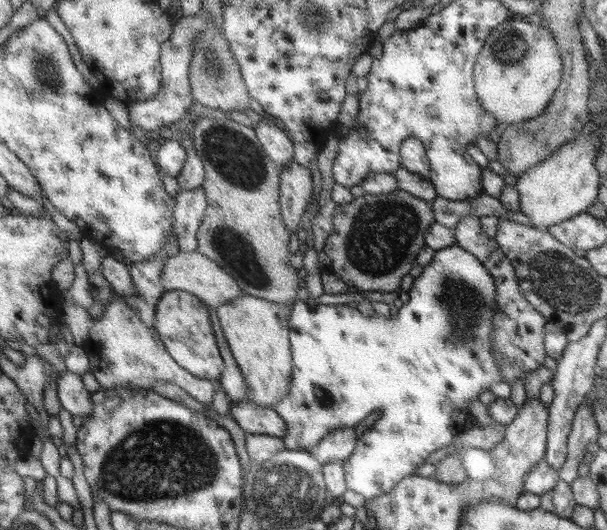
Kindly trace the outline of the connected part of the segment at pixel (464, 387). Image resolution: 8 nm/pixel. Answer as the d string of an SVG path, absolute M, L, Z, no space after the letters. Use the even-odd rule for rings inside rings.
M449 245L439 251L435 251L433 259L422 268L421 275L414 279L411 289L407 292L409 301L399 309L393 309L392 315L388 319L367 318L361 315L357 309L351 309L343 305L319 305L307 301L296 301L291 305L289 313L288 340L291 350L291 383L287 387L287 392L283 398L273 404L273 411L283 420L285 424L285 435L282 437L284 448L289 450L305 450L313 446L326 433L332 432L337 428L353 428L361 422L367 415L373 411L381 411L379 418L366 428L361 436L355 441L354 451L350 453L347 459L342 461L344 478L346 480L346 489L351 489L359 493L364 501L369 501L374 497L391 491L401 479L411 475L416 468L425 461L425 458L442 447L452 445L452 439L455 433L459 433L461 427L465 428L463 421L467 421L470 413L466 409L467 402L471 399L477 399L477 395L493 383L503 382L501 374L497 370L495 360L492 358L492 349L490 346L492 325L491 317L495 314L495 286L483 264L475 256L467 253L457 245Z

